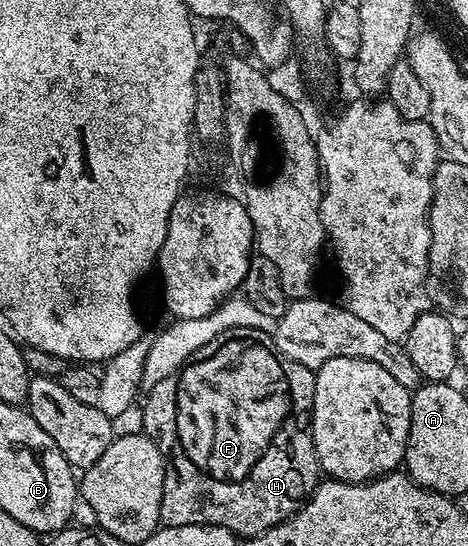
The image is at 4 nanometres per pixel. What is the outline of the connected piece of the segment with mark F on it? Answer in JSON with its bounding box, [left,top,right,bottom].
[181,328,293,486]

